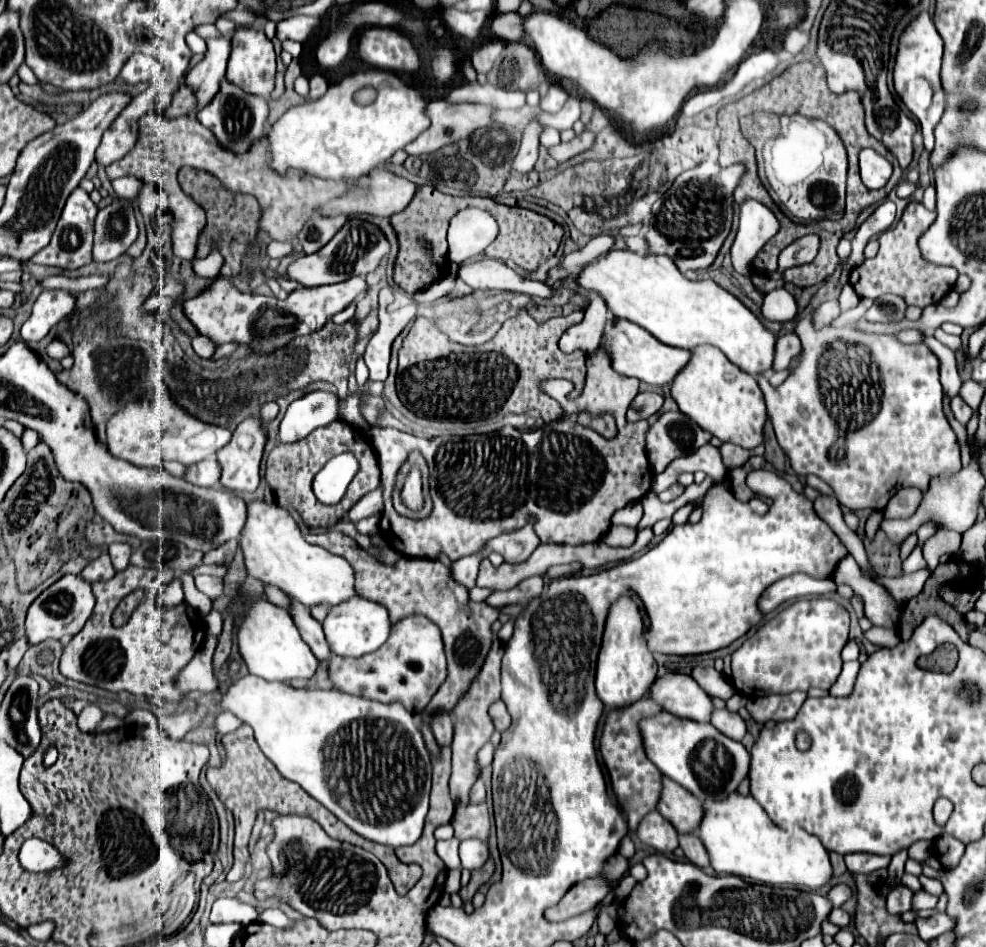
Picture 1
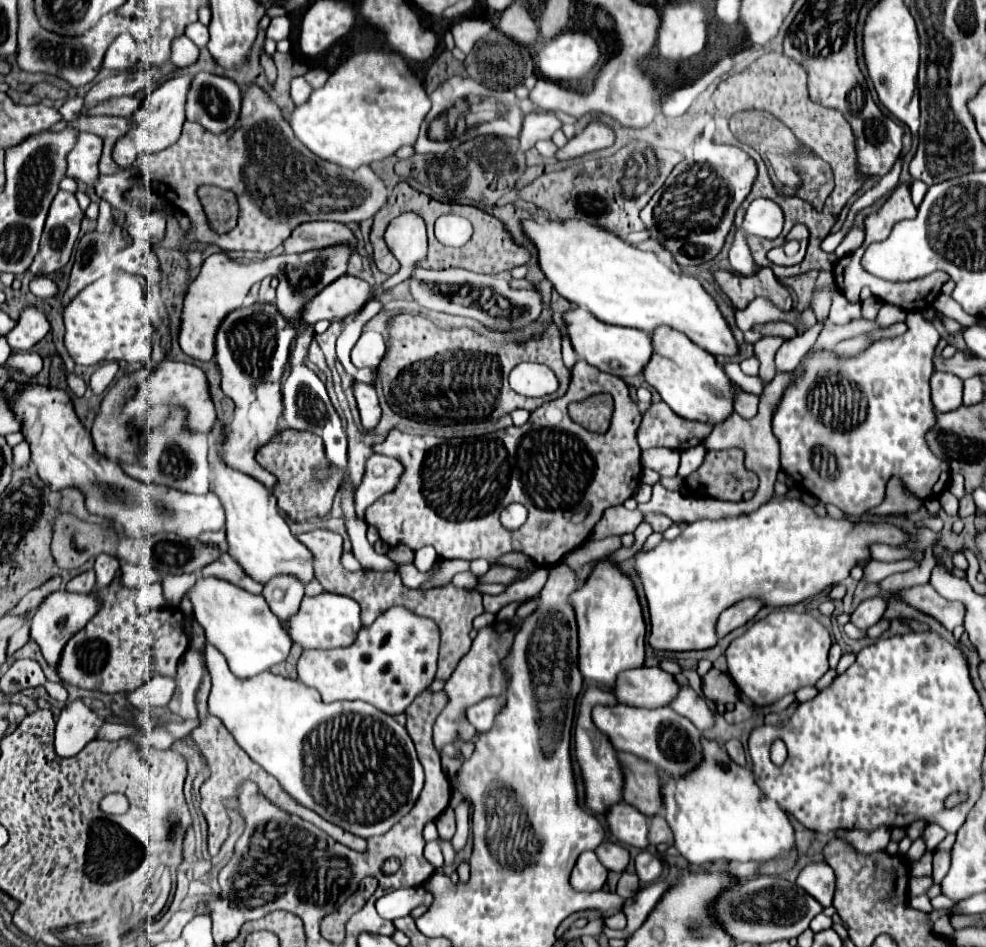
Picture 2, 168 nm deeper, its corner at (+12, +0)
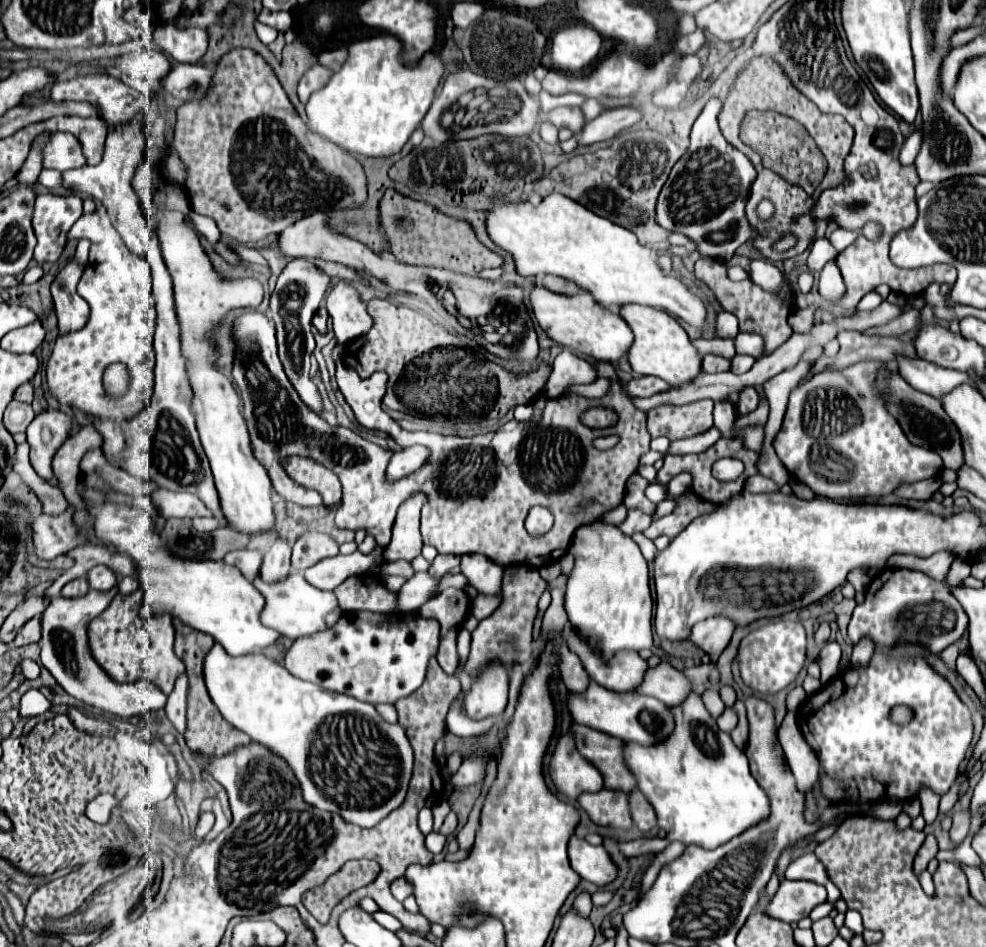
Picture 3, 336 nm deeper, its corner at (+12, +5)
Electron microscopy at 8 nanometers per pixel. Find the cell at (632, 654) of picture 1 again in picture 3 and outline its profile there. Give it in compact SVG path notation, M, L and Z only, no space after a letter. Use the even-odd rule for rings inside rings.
M597 518L595 522L577 528L569 552L575 558L565 594L569 622L593 644L601 646L603 658L609 658L619 650L637 652L641 648L651 650L655 656L661 654L661 648L655 646L651 634L653 598L649 590L649 570L633 538L625 536L617 526Z

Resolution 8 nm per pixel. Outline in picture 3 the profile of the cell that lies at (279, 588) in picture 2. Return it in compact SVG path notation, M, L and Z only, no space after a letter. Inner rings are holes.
M277 538L263 556L261 578L265 582L283 580L289 574L289 566L291 566L289 558L291 558L291 544L285 538Z

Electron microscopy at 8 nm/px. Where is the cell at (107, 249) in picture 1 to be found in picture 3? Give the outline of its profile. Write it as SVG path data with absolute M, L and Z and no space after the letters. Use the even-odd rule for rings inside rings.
M71 260L51 284L59 336L81 330L89 320L89 304L81 296L77 296L77 290L75 290L83 270L85 266L79 266Z

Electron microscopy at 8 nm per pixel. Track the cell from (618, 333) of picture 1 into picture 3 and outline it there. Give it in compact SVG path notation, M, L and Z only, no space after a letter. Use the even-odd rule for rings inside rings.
M537 282L529 294L529 302L535 320L547 332L547 336L555 344L571 348L577 356L585 354L591 358L617 362L621 356L625 356L629 344L633 342L633 332L627 328L625 320L615 310L597 304L591 294L565 296L551 292Z

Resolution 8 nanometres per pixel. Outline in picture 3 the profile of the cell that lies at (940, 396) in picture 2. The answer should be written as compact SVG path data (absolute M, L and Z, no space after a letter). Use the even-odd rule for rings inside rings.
M895 356L897 370L901 372L903 380L921 392L929 392L931 396L941 398L945 392L951 392L957 384L969 382L969 374L957 370L945 370L941 366L929 364L919 358Z

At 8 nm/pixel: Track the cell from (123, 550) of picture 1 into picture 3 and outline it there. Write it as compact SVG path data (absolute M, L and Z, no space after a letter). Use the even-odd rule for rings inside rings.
M107 566L91 568L89 574L87 574L87 580L89 580L89 588L91 590L99 590L99 592L109 592L111 588L117 586L115 574Z

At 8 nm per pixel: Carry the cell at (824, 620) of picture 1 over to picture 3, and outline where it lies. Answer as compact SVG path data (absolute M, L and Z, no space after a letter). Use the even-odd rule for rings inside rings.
M775 618L769 624L753 630L747 638L743 638L737 660L741 666L743 682L763 694L775 694L789 686L799 674L807 656L807 636L801 622L789 618Z

